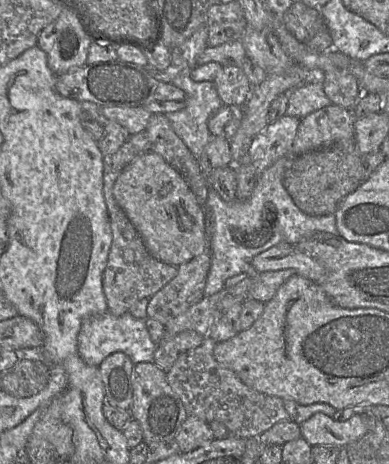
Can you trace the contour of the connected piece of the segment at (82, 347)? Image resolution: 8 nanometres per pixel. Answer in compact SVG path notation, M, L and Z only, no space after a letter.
M109 311L101 315L86 317L78 334L78 352L83 361L98 367L104 359L115 352L123 352L129 356L133 364L154 362L157 346L151 340L146 327L146 319L133 317L130 312L114 316Z

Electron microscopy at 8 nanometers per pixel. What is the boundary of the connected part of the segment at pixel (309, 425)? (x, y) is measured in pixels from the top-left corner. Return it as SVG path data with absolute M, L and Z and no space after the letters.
M315 413L300 424L301 438L310 446L346 447L366 433L363 415L354 415L344 422L339 422L323 414Z

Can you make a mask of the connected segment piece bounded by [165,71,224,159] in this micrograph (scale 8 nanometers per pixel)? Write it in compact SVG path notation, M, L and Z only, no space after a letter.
M174 71L175 77L171 84L183 90L186 94L184 103L185 106L182 110L166 113L172 129L176 135L183 141L191 153L199 159L203 149L211 140L212 134L208 129L209 118L216 113L224 105L217 93L216 85L214 82L195 82L189 76L190 71Z

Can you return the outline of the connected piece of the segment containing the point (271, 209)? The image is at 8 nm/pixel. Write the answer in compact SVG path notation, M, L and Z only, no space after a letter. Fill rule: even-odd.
M278 159L258 178L250 198L244 201L235 199L225 202L218 192L209 187L205 211L212 222L212 235L209 241L211 265L208 271L204 296L211 296L225 287L225 281L240 273L251 273L252 259L269 248L287 242L296 245L318 232L337 235L334 214L311 216L302 212L294 203L292 197L283 185L283 174L289 162ZM264 233L270 233L269 239L262 245L250 247L246 245L249 239L261 239Z

